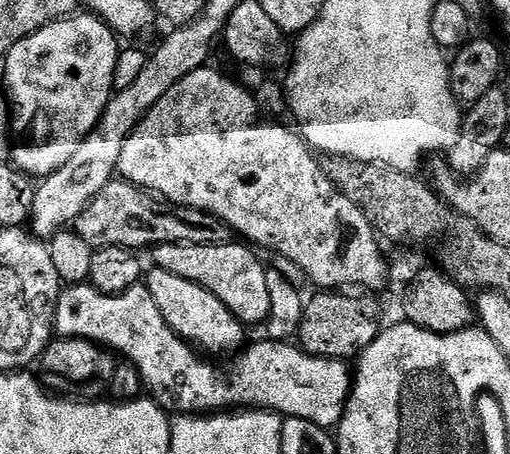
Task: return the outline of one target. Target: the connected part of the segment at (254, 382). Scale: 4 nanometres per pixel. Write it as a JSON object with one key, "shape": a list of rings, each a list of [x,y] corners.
{"shape":[[[91,285],[65,286],[56,302],[56,316],[52,326],[59,338],[89,339],[91,343],[99,343],[123,357],[134,369],[138,369],[144,382],[144,391],[169,413],[176,410],[180,415],[207,415],[224,413],[229,409],[259,409],[275,411],[277,415],[290,419],[305,419],[319,427],[332,429],[339,423],[344,407],[348,404],[348,394],[352,392],[354,375],[345,360],[307,355],[299,346],[292,344],[291,347],[291,342],[288,341],[249,342],[235,356],[237,359],[233,363],[228,363],[225,367],[207,363],[202,356],[196,355],[200,353],[195,346],[181,339],[164,322],[157,296],[151,295],[144,285],[131,287],[121,295],[107,295]]]}

